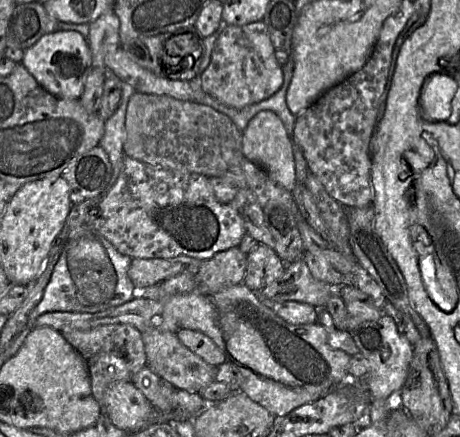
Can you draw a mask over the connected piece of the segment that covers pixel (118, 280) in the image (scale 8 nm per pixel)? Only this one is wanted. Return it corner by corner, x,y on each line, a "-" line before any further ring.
82,225
67,238
42,299
30,312
27,327
34,328
36,319
47,312
97,313
132,300
139,290
128,277
131,261
97,231

